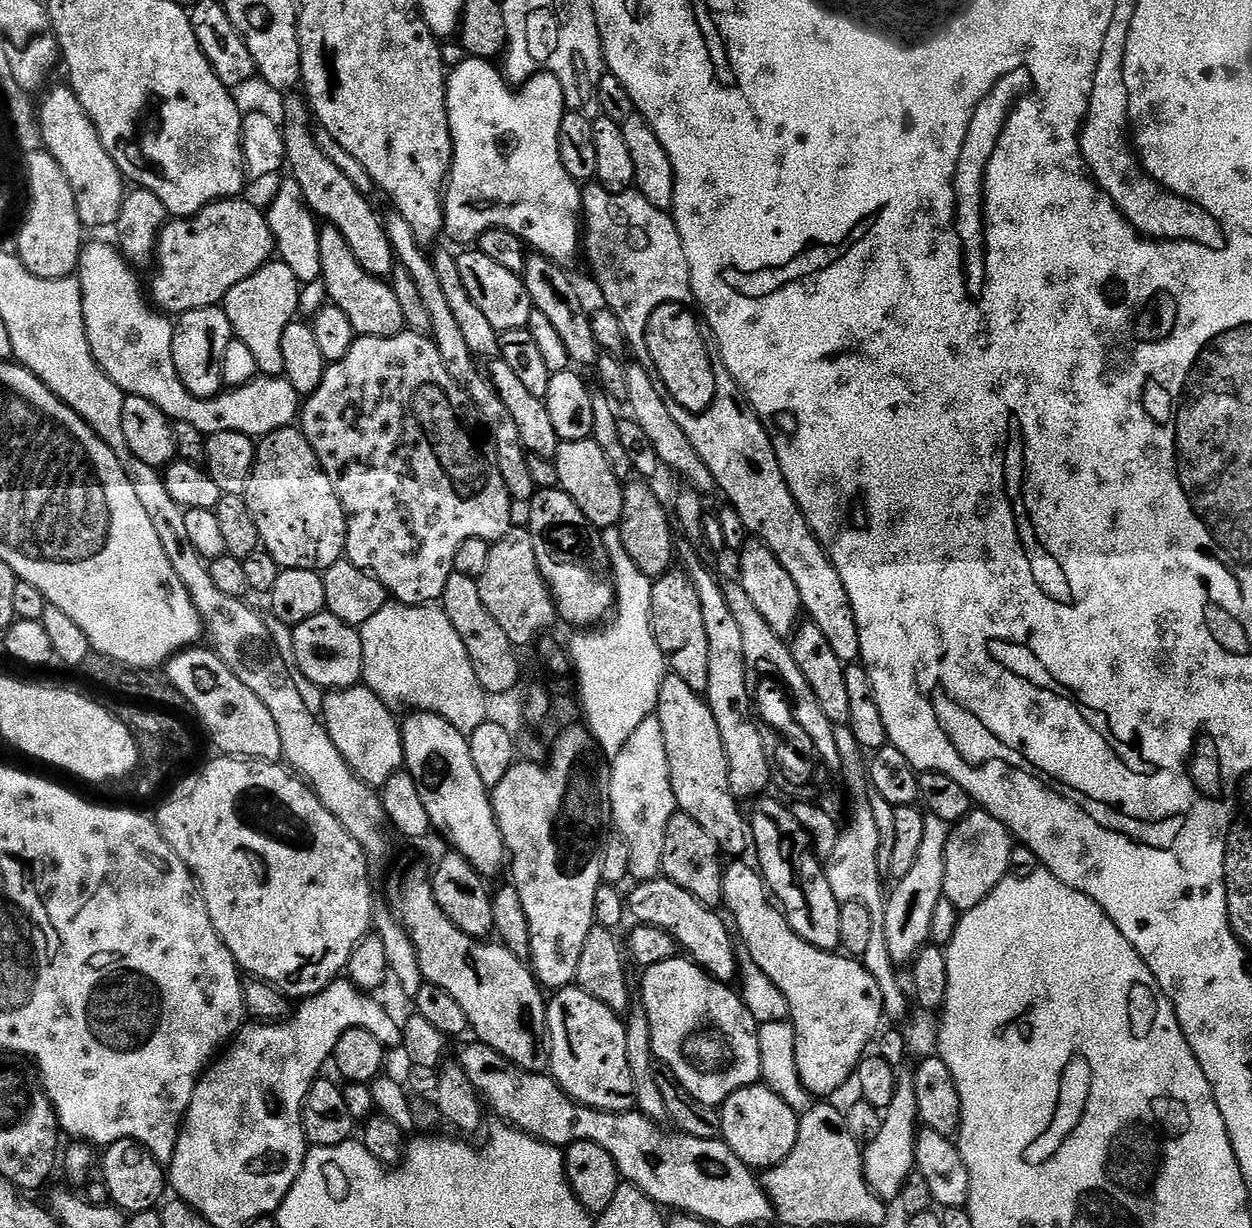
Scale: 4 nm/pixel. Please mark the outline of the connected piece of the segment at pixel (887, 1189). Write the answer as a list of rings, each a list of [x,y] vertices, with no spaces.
[[[904,1082],[904,1084],[895,1085],[892,1101],[882,1118],[884,1118],[884,1125],[881,1126],[880,1133],[869,1142],[868,1149],[864,1152],[864,1160],[862,1156],[862,1173],[865,1183],[872,1192],[881,1201],[891,1202],[914,1172],[918,1117],[916,1115],[916,1096],[912,1093],[911,1083]]]

